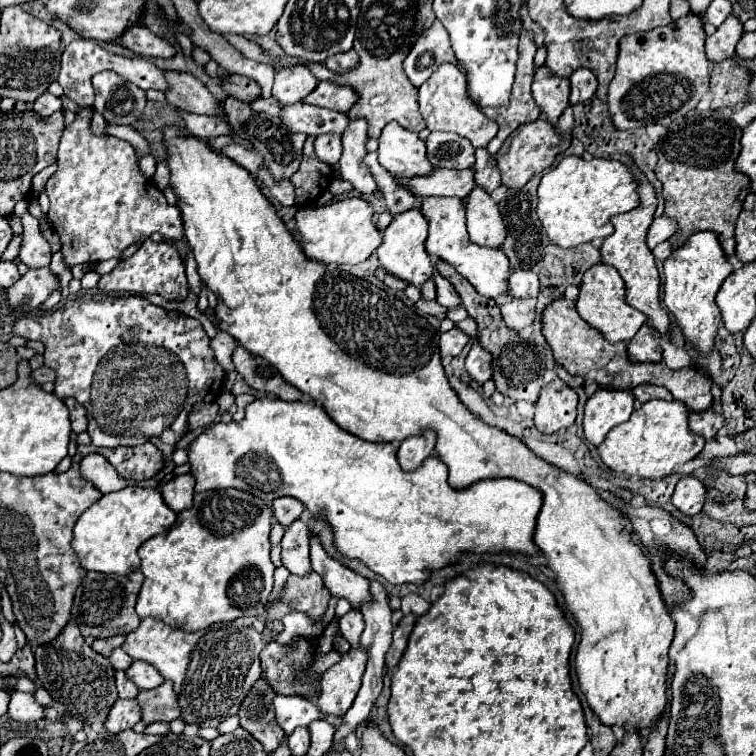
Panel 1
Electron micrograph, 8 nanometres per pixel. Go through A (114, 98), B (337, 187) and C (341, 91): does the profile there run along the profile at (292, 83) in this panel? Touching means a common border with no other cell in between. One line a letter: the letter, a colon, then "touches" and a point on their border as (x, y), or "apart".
A: apart
B: apart
C: touches (310, 92)

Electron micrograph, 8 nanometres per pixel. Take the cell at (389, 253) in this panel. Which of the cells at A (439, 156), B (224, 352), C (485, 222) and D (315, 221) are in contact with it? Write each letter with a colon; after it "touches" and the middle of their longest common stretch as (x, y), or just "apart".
A: apart
B: apart
C: apart
D: touches (380, 244)

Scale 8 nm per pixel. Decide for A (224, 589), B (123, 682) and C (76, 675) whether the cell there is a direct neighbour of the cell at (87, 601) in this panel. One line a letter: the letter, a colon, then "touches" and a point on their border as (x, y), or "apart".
A: touches (138, 594)
B: apart
C: touches (78, 627)

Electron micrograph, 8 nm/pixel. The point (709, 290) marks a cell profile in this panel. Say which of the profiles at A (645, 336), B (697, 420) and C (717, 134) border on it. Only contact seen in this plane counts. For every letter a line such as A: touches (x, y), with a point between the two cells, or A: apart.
A: apart
B: apart
C: touches (705, 230)

